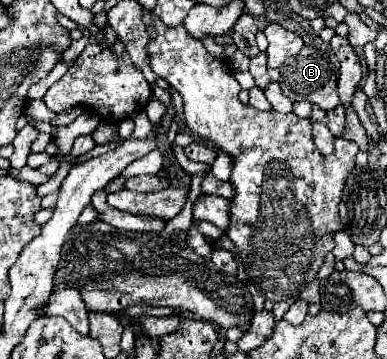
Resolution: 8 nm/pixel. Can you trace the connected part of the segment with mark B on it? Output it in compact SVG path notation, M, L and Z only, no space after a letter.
M304 45L302 51L294 57L290 57L282 67L280 67L280 87L284 91L286 97L290 97L292 101L310 101L316 103L320 109L330 111L334 107L340 105L340 97L336 93L336 69L328 57L328 53L322 53L320 49L312 47L312 45Z

